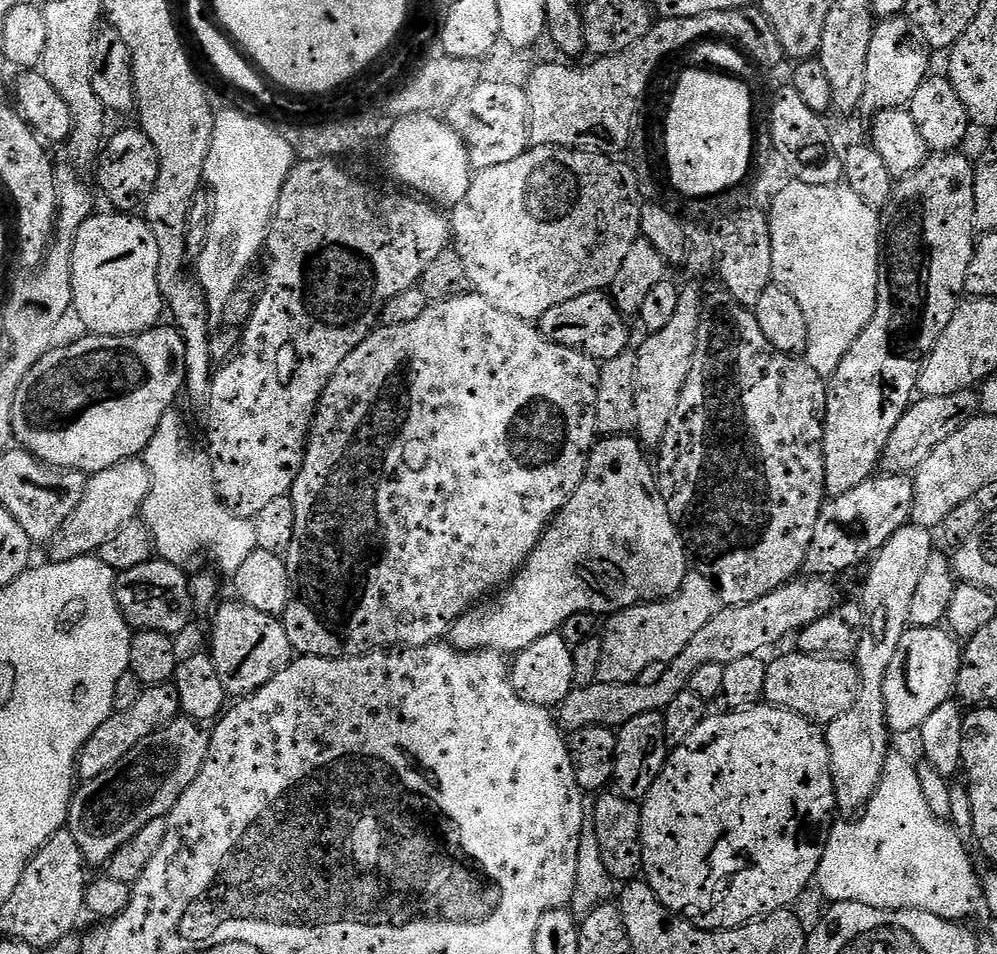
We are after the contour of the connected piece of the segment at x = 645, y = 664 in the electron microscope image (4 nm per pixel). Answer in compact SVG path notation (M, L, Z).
M696 570L689 571L675 596L641 602L635 604L633 608L626 608L622 612L609 615L608 625L604 628L604 636L602 635L604 649L600 659L599 679L604 682L636 682L643 677L640 675L647 668L652 668L655 664L664 666L669 660L678 658L678 654L686 650L694 634L698 634L698 630L702 630L702 626L706 626L706 622L710 622L710 618L714 618L722 607L722 597L717 585L707 575L705 576Z

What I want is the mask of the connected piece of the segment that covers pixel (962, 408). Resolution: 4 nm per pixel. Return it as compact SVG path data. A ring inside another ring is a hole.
M975 391L955 392L941 396L925 395L917 399L909 408L898 426L894 426L894 434L890 434L890 442L884 451L882 468L888 474L912 474L930 458L930 454L950 434L954 434L963 424L970 422L981 411L980 398Z

